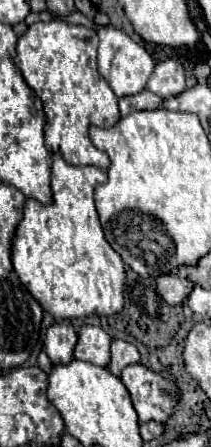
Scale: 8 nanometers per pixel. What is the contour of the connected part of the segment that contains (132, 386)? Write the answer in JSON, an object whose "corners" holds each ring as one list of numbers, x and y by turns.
{"corners":[[141,363,127,365,121,373,121,381,131,395,133,407,141,423,149,419,159,423,167,421,179,397,175,383,165,381,161,375,149,371]]}

